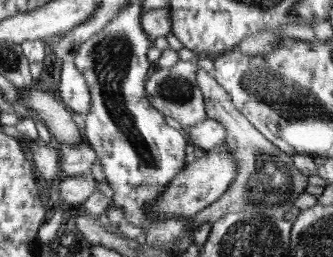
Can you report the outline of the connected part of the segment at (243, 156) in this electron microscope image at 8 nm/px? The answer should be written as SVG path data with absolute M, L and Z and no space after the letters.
M198 68L198 88L206 103L208 118L220 121L225 128L224 148L231 152L237 162L236 178L230 183L225 193L210 206L202 209L193 217L189 235L194 238L194 230L204 222L214 224L224 213L236 211L260 212L267 216L279 217L291 210L295 200L306 194L308 177L304 176L292 161L292 155L282 152L270 142L231 101L231 96L218 84L211 74Z

